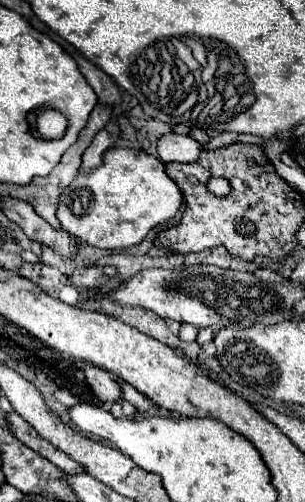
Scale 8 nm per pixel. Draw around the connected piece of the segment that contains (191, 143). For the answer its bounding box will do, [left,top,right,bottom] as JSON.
[157,133,205,163]

